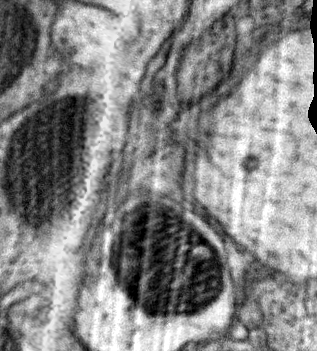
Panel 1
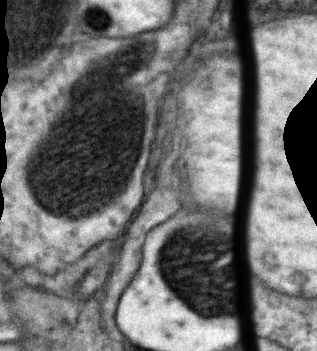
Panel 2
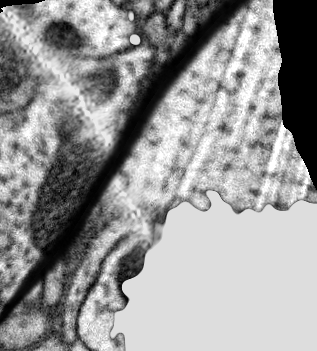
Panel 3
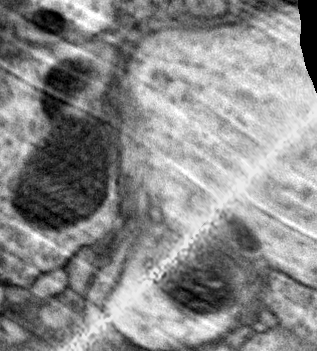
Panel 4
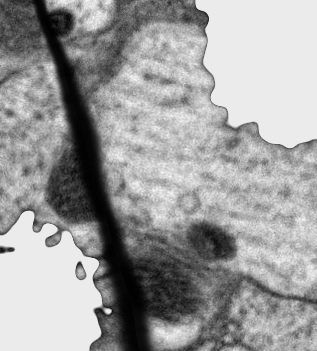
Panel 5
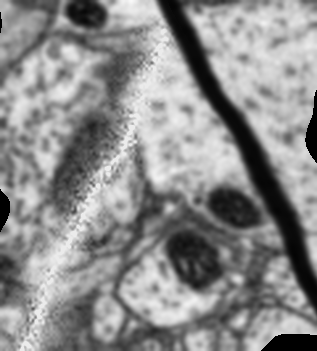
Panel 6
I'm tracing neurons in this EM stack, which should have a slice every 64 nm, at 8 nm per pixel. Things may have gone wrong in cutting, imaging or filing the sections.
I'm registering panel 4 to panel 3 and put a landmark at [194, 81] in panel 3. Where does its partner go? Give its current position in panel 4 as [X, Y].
[218, 98]

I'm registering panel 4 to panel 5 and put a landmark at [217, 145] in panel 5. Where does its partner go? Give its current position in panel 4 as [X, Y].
[213, 144]

